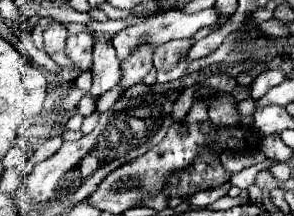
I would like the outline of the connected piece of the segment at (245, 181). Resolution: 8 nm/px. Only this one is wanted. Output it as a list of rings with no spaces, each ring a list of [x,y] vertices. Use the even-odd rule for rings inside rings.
[[[267,158],[262,163],[246,168],[236,173],[236,175],[233,175],[230,179],[230,184],[237,186],[241,190],[248,189],[252,184],[254,184],[256,175],[260,171],[269,168],[269,166],[274,163],[276,163],[276,161]]]

